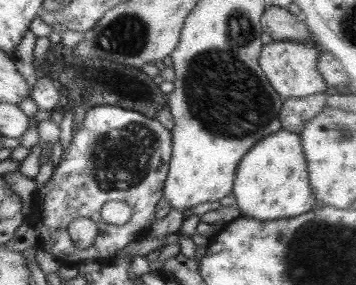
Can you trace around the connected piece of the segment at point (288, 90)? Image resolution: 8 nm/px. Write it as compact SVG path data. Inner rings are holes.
M273 40L273 42L261 47L258 65L270 87L282 100L310 97L317 93L329 91L316 68L319 52L320 49L314 44Z

